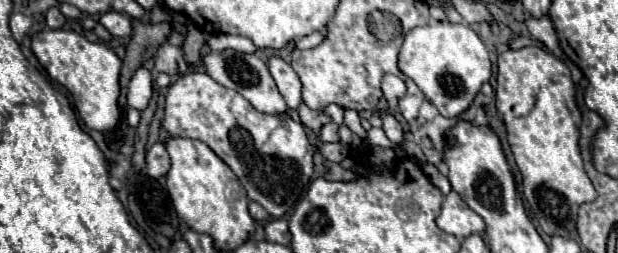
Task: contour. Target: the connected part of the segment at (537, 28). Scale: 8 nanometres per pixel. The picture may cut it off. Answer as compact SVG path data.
M531 16L531 18L525 20L525 26L531 32L531 36L537 38L537 40L541 40L555 56L563 54L561 48L559 48L559 44L557 44L557 36L555 36L553 24L551 24L551 20L547 16L543 16L543 18L533 18Z

